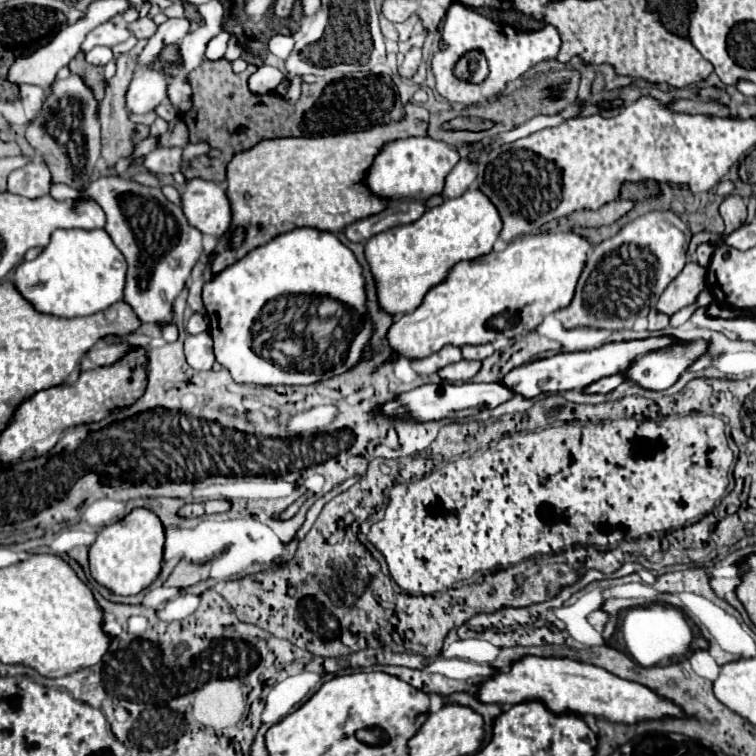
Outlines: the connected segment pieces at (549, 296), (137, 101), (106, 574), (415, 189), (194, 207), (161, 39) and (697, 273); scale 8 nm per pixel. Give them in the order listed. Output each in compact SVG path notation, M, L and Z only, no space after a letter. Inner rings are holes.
M572 231L566 233L542 233L518 237L506 245L504 251L492 251L474 261L462 261L452 267L448 279L428 291L422 305L408 315L402 315L388 331L388 341L398 355L418 359L428 357L434 351L440 351L444 345L482 345L496 339L496 333L504 337L514 337L514 331L530 333L542 319L558 309L564 309L572 303L576 283L580 273L586 267L586 253L592 243Z
M144 69L134 75L128 93L126 107L132 113L148 113L166 99L166 83L170 77L164 71Z
M136 507L124 519L100 529L90 547L90 573L116 595L138 595L148 589L162 569L164 527L158 515L150 509Z
M408 137L386 143L384 149L376 155L374 165L366 177L366 185L372 193L388 197L392 201L404 199L428 199L430 195L438 195L444 187L446 175L460 161L460 155L454 147L436 141L432 137Z
M204 179L186 181L182 209L188 223L206 235L222 237L230 229L232 209L226 195L226 183L220 185Z
M168 19L166 23L162 23L158 27L158 31L148 39L148 45L144 47L144 51L138 57L138 65L140 67L150 67L152 63L156 63L162 49L166 45L172 45L172 43L180 41L182 37L186 37L188 29L190 29L188 19Z
M688 261L682 273L660 295L656 309L664 315L674 315L682 307L694 303L704 287L706 287L706 271L696 261Z

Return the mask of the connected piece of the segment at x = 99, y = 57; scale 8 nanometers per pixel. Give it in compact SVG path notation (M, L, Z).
M94 47L92 51L86 53L86 61L92 63L92 65L102 65L104 67L112 59L114 59L114 55L112 55L110 47Z

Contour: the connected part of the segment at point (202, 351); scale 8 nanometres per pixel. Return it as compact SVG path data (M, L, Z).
M208 333L188 335L184 341L184 353L190 367L208 371L214 365L214 351L212 351L212 337Z

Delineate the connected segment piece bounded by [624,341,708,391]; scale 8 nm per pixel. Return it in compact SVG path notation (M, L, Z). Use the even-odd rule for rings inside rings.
M688 343L676 345L662 351L652 351L650 355L642 355L634 361L626 371L626 379L650 391L664 391L676 383L680 373L692 365L700 355L706 353L708 343Z

